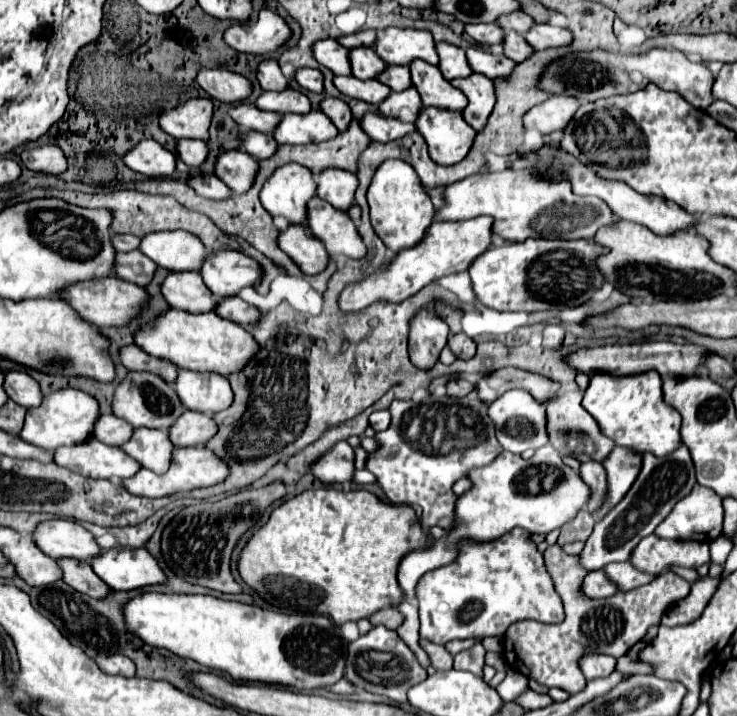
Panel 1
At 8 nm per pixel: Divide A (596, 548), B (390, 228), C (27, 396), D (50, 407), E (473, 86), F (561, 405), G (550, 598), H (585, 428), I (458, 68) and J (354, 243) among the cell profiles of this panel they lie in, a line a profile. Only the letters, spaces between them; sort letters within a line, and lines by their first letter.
A
B
C
D
E
F H
G
I
J

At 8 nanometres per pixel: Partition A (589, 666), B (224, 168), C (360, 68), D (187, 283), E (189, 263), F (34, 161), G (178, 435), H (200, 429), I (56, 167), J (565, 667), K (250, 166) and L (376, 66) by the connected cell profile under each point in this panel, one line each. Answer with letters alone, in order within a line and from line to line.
A
B K
C L
D
E
F I
G H
J

